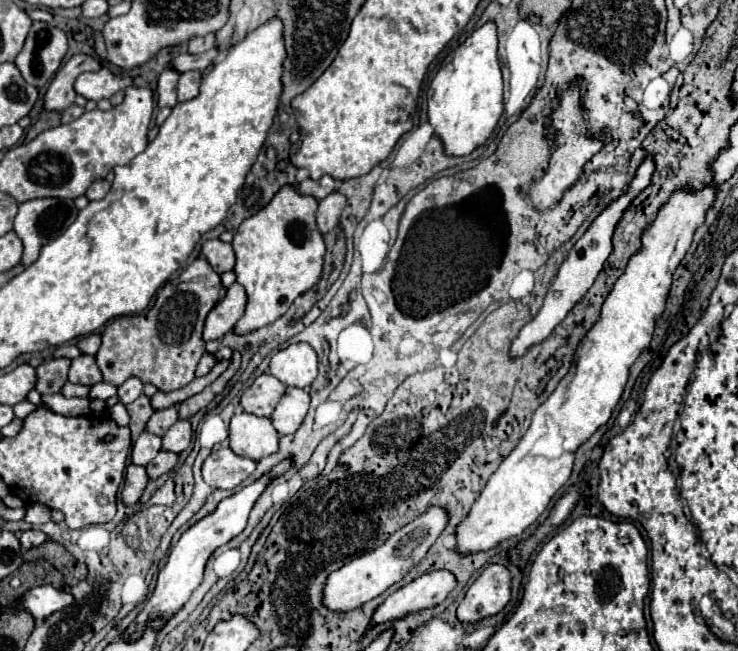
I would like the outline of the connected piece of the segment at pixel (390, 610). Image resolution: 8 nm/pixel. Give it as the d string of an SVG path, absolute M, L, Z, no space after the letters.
M448 570L428 572L410 584L402 586L394 594L390 594L372 614L370 626L394 622L406 618L414 612L422 612L426 608L434 608L450 594L456 586L456 578Z

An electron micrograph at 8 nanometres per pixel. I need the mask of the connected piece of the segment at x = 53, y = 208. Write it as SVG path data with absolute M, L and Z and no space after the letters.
M36 198L22 202L14 218L14 230L24 242L22 264L36 262L44 244L56 240L76 220L78 208L74 200Z

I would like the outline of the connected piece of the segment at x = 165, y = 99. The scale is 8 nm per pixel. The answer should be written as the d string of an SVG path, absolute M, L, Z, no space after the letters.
M164 68L164 72L158 78L158 106L176 106L176 84L178 84L180 72L174 68Z

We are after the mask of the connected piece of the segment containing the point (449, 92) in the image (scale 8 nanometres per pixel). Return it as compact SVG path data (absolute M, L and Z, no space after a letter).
M492 22L474 30L436 72L428 88L428 122L440 138L446 156L468 156L482 146L504 110L502 74L498 64L498 38Z

